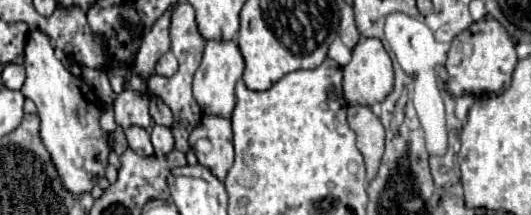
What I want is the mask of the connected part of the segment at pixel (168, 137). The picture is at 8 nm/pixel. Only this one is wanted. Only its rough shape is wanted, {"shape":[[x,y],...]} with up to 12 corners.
{"shape":[[154,125],[150,137],[156,155],[174,149],[170,127]]}

